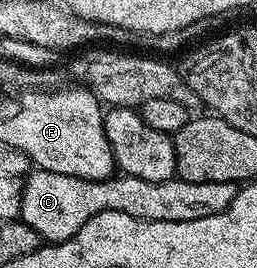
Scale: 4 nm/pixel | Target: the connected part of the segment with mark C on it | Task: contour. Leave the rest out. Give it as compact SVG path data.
M34 169L24 179L21 187L19 218L46 243L52 244L67 240L75 232L79 232L79 228L83 228L83 224L87 224L91 216L99 216L99 212L104 210L127 212L127 216L152 222L203 220L203 216L223 212L223 208L227 208L231 200L235 200L238 189L238 183L235 182L184 182L176 176L165 182L139 180L128 176L83 180L75 176L63 176L59 172Z

